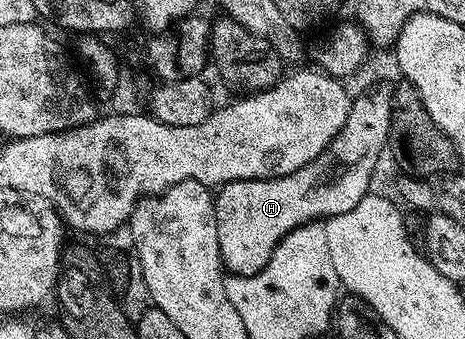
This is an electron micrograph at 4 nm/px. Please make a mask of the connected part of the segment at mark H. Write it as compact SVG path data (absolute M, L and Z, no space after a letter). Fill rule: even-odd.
M376 86L361 96L353 99L346 122L338 134L306 166L294 170L288 176L271 176L269 180L235 180L223 185L215 193L216 225L218 226L218 250L220 260L225 269L233 276L253 276L258 274L270 262L278 242L295 228L304 224L323 221L330 216L346 214L346 210L354 210L364 196L369 195L371 175L374 174L374 164L378 162L381 151L389 147L388 135L392 125L392 94L391 91Z

